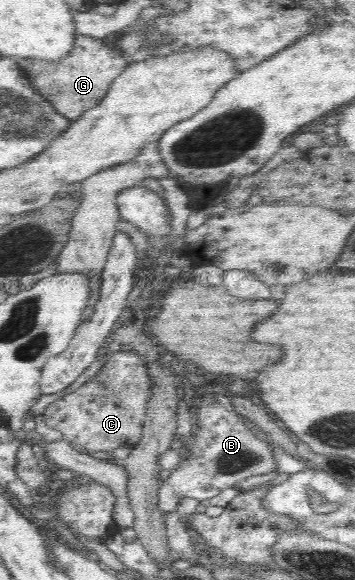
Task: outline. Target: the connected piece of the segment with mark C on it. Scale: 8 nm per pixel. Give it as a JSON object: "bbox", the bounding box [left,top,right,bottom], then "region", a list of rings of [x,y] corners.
{"bbox":[41,351,151,452],"region":[[[103,351],[98,364],[86,377],[83,385],[64,395],[61,399],[50,403],[41,414],[45,425],[61,431],[62,439],[69,443],[77,443],[89,452],[112,452],[119,447],[134,448],[143,437],[143,422],[147,413],[147,403],[151,397],[151,376],[147,372],[145,360],[135,351]]]}

